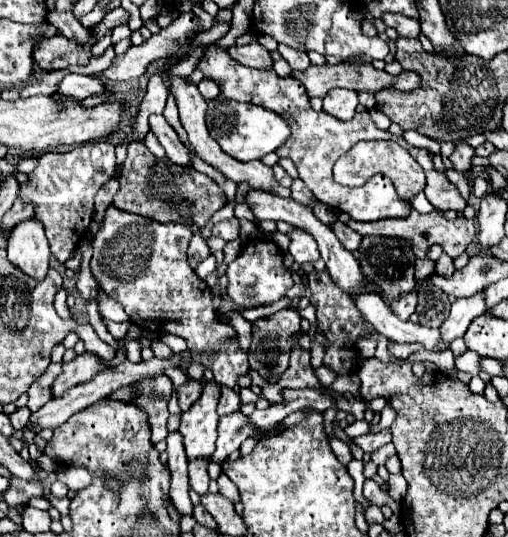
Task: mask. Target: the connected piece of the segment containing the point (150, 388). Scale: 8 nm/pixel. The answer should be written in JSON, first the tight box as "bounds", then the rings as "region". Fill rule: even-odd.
{"bounds":[133,375,173,443],"region":[[[157,375],[157,379],[141,379],[137,387],[139,397],[135,397],[133,403],[137,407],[143,407],[145,413],[149,415],[149,425],[153,431],[151,441],[157,443],[167,435],[167,417],[169,417],[167,401],[171,399],[173,383],[167,375]]]}

